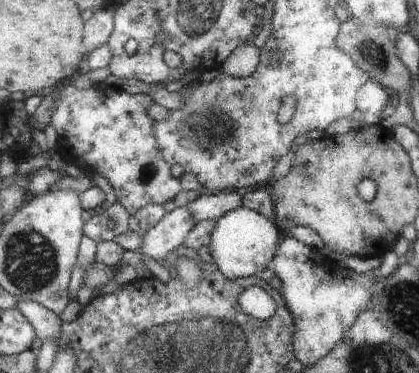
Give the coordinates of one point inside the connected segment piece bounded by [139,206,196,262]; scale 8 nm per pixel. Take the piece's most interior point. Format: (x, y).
(170, 233)

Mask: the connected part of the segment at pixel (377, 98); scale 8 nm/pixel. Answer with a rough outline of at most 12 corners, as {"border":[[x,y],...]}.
{"border":[[380,83],[358,89],[363,123],[379,125],[392,100]]}

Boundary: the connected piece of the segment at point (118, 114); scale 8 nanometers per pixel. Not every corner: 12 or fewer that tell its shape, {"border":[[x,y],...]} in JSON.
{"border":[[65,85],[56,148],[108,178],[130,216],[180,179],[148,94]]}

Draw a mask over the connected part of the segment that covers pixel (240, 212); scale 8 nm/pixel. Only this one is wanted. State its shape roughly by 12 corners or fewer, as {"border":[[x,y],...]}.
{"border":[[238,207],[219,218],[209,244],[227,279],[260,276],[278,230]]}

